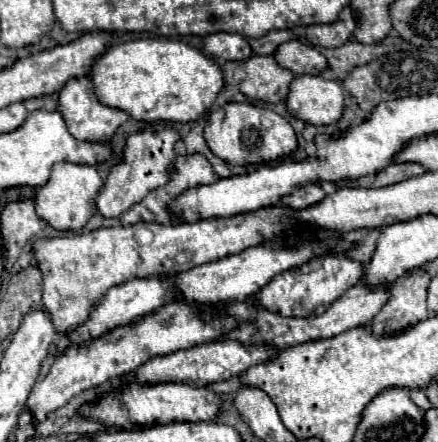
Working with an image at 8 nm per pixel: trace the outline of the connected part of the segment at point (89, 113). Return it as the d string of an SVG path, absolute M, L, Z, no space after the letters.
M75 77L75 79L67 81L67 85L59 93L59 113L63 115L63 119L67 123L67 129L75 139L79 139L79 141L95 141L95 143L109 141L113 137L113 133L117 131L117 127L123 121L127 121L127 117L129 117L125 111L101 105L95 99L93 91L91 91L89 77Z

